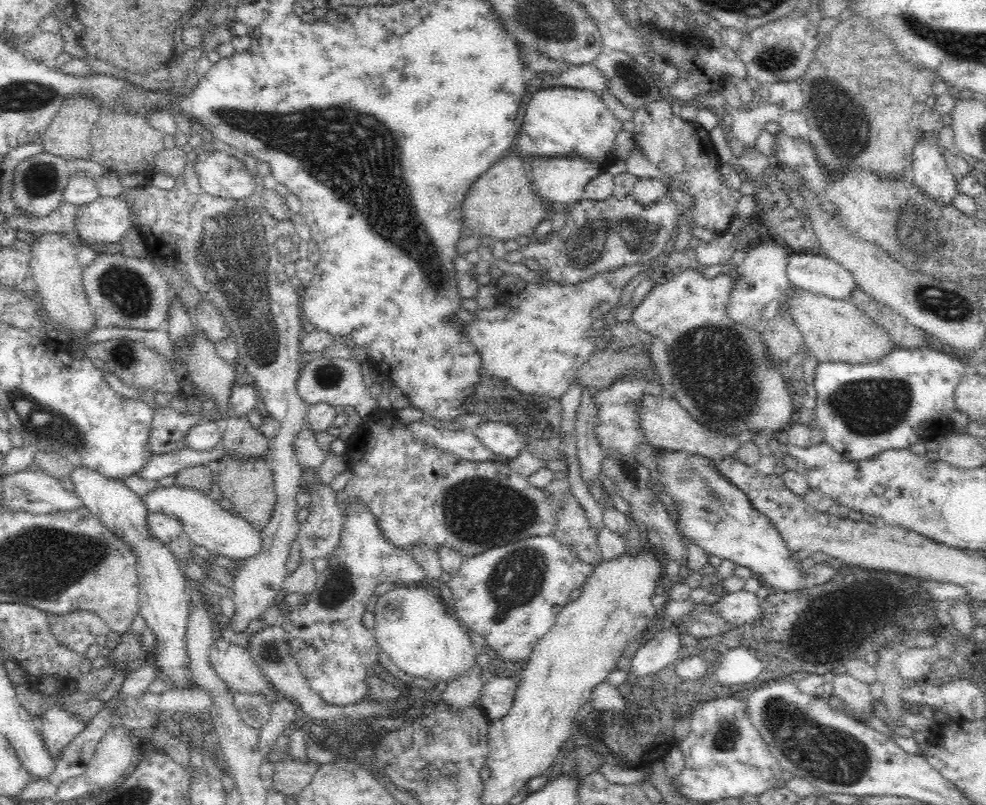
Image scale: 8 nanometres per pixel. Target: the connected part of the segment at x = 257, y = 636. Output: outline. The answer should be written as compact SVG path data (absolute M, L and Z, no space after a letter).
M280 624L264 628L262 632L249 633L248 637L249 646L247 649L250 653L250 659L258 666L260 673L264 675L264 679L270 683L270 687L278 692L280 698L294 702L297 707L302 709L309 720L316 723L323 723L326 719L363 719L384 714L391 714L394 717L403 714L404 710L408 710L414 704L414 702L410 702L410 704L402 704L402 702L392 704L391 701L386 704L377 704L377 702L365 702L364 699L356 702L356 704L348 704L348 706L328 704L328 702L322 700L316 691L311 689L308 680L302 676L298 663L292 658L286 632Z

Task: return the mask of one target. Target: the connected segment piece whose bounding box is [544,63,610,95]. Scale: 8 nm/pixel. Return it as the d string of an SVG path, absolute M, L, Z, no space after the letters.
M595 63L578 66L569 65L567 69L563 67L562 72L557 77L545 73L544 86L550 85L580 88L600 95L604 94L604 92L610 93L608 79Z

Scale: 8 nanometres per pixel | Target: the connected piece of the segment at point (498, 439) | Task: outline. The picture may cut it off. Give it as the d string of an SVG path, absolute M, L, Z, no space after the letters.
M480 422L473 428L472 434L478 437L486 448L492 449L494 454L508 456L512 459L526 444L526 439L516 433L516 429L498 422Z

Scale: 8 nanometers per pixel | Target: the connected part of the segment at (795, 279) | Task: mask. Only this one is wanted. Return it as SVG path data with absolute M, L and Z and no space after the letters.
M790 253L786 258L786 277L792 287L834 299L847 300L857 287L849 270L822 253Z

